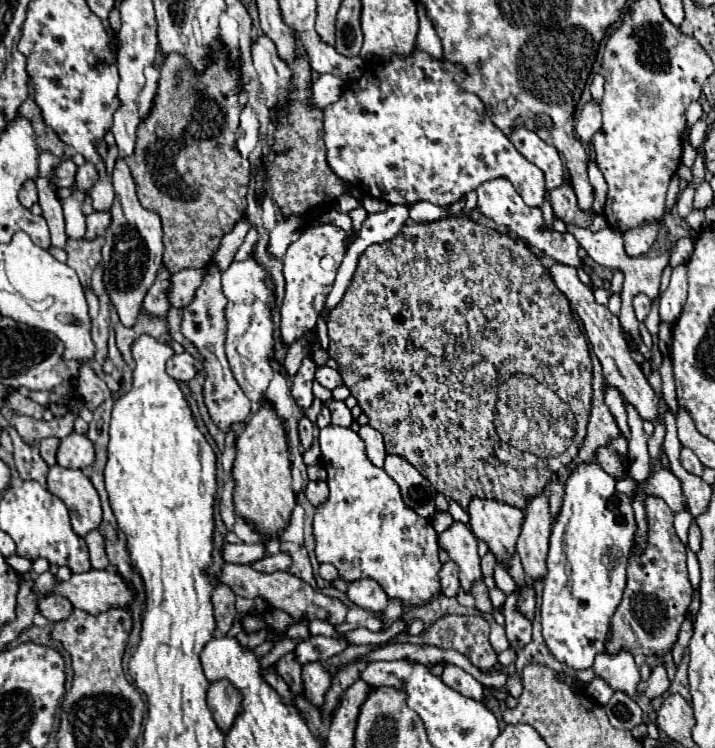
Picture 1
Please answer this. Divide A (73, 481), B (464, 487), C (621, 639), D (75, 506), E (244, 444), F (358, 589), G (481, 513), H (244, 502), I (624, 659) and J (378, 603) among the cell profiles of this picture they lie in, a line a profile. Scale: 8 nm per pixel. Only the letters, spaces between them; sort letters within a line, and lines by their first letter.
A D
B
C
E H
F J
G
I

